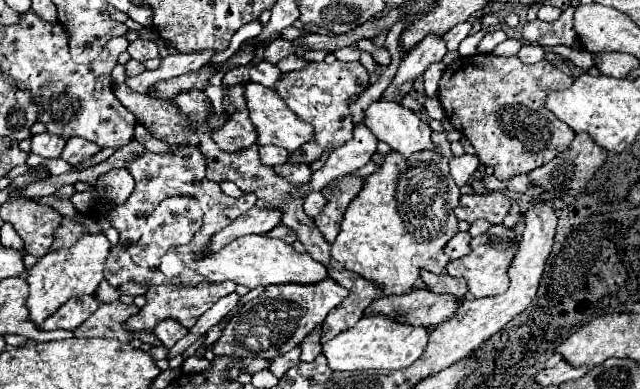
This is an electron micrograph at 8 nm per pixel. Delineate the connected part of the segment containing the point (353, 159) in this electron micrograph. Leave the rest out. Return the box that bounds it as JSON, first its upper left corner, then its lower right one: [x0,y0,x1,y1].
[293,123,377,199]

